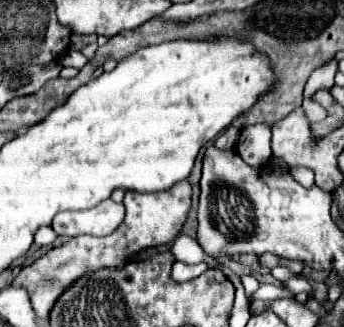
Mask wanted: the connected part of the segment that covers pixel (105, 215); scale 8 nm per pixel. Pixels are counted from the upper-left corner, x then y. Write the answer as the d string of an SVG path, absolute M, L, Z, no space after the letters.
M107 198L89 210L59 212L51 226L63 238L75 238L81 234L107 236L123 222L123 216L125 216L123 204L117 204L111 198Z

